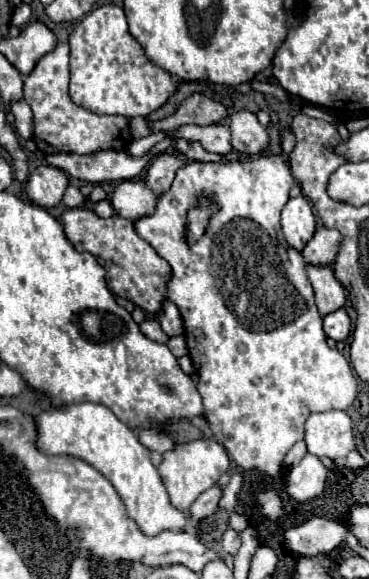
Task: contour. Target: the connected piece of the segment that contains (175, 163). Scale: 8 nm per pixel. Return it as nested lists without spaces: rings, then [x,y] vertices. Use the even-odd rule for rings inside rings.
[[[164,152],[164,154],[158,154],[152,158],[152,162],[146,168],[144,182],[154,192],[156,200],[162,198],[170,190],[174,178],[176,178],[176,172],[180,168],[184,168],[186,164],[188,164],[188,160],[182,158],[180,154],[166,154]]]

